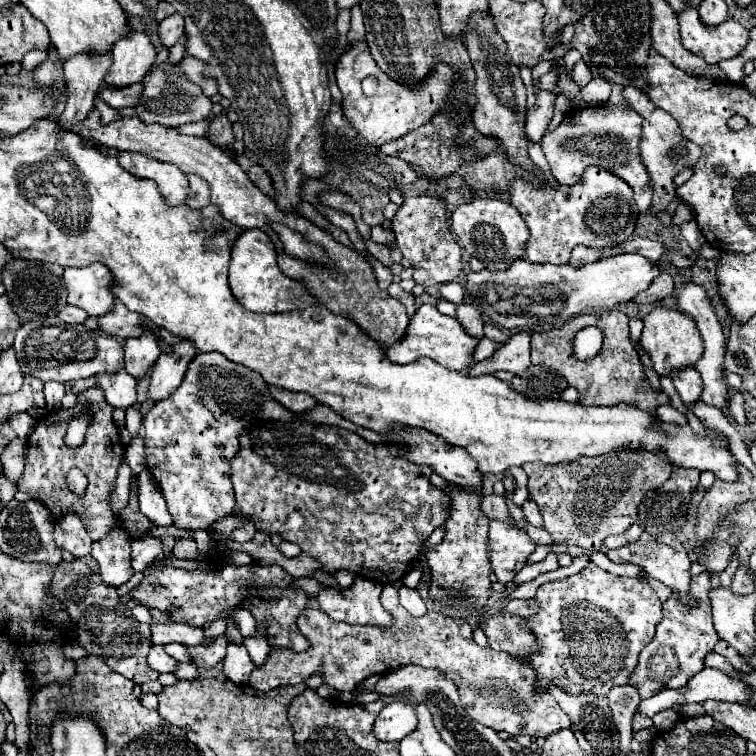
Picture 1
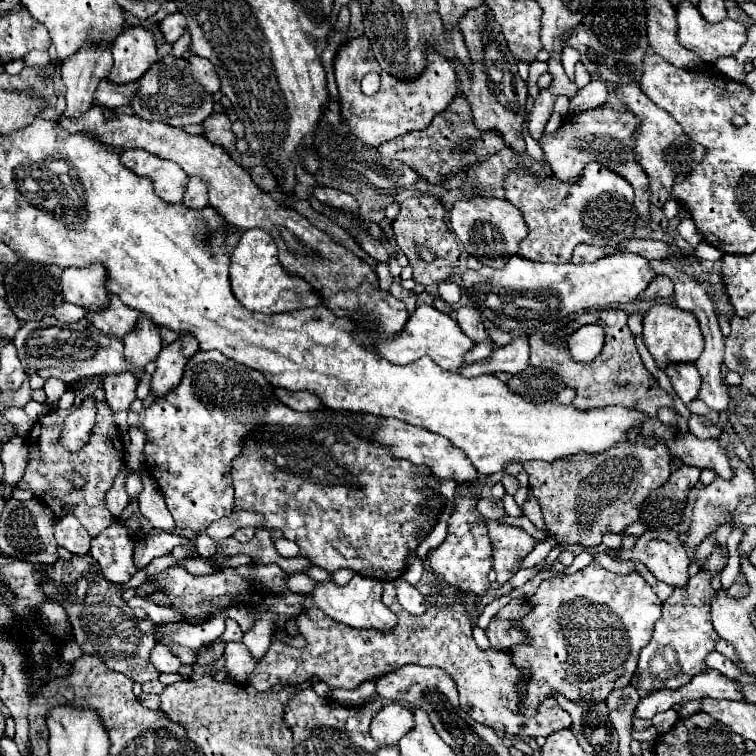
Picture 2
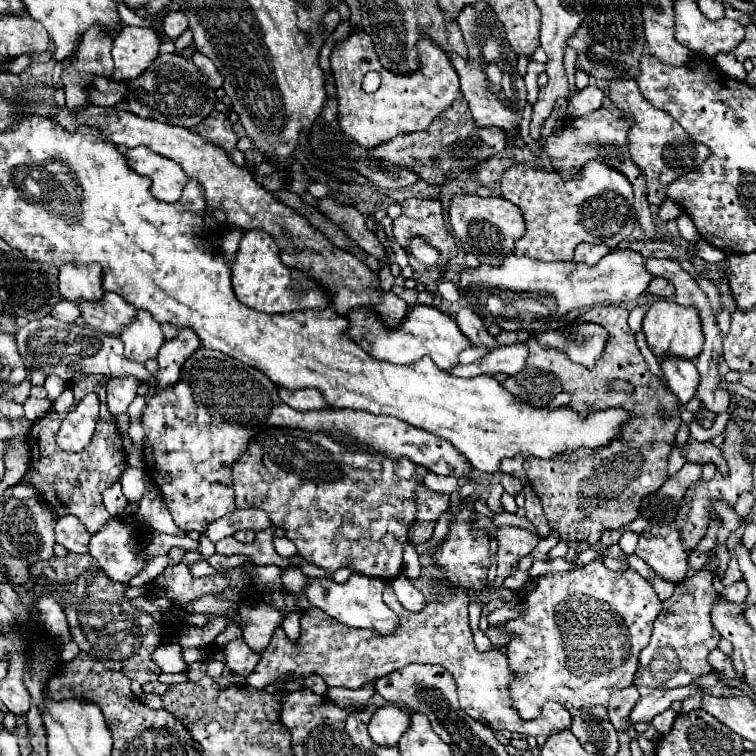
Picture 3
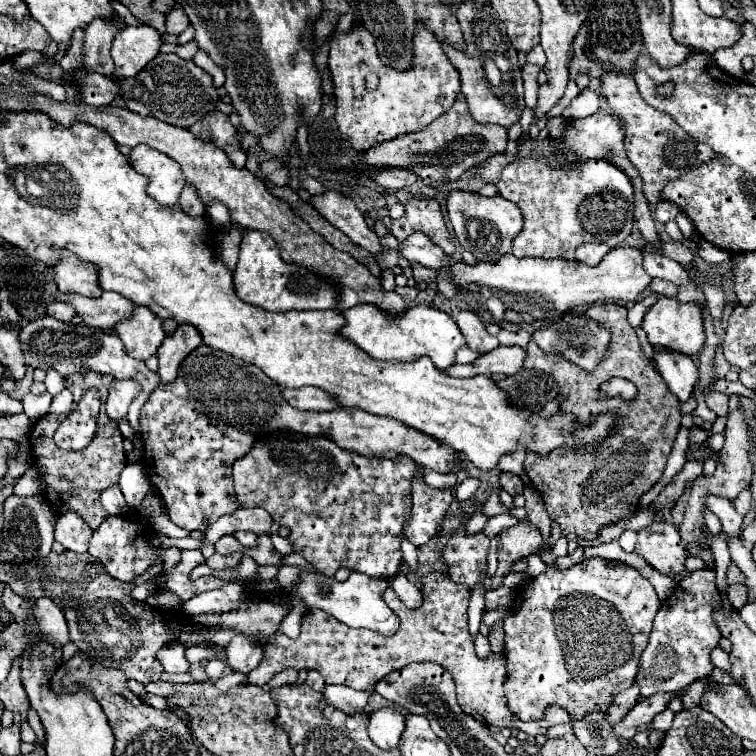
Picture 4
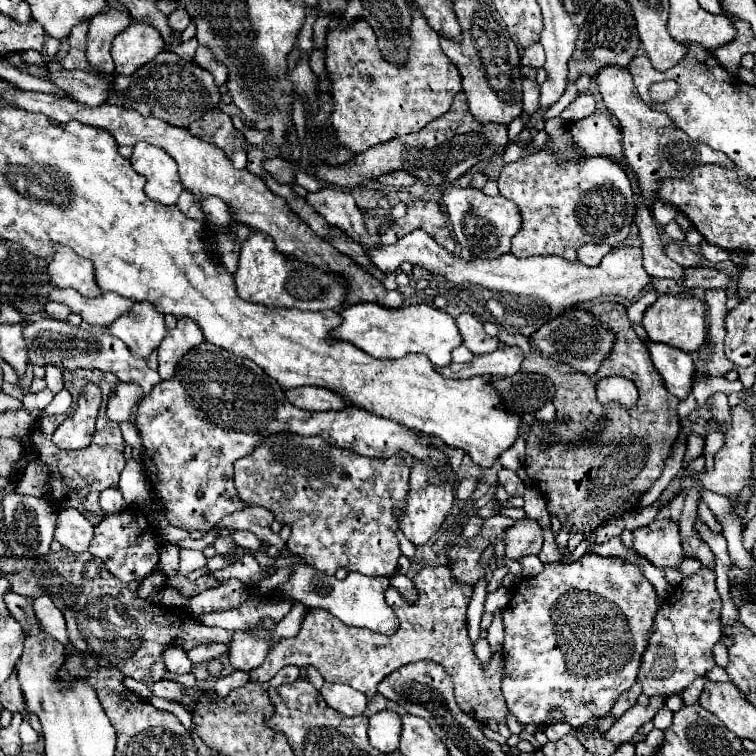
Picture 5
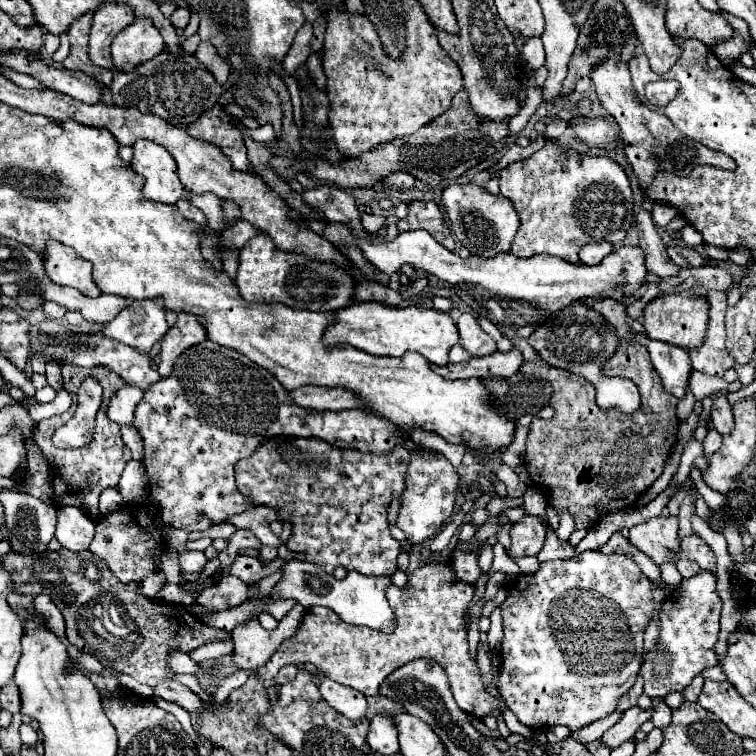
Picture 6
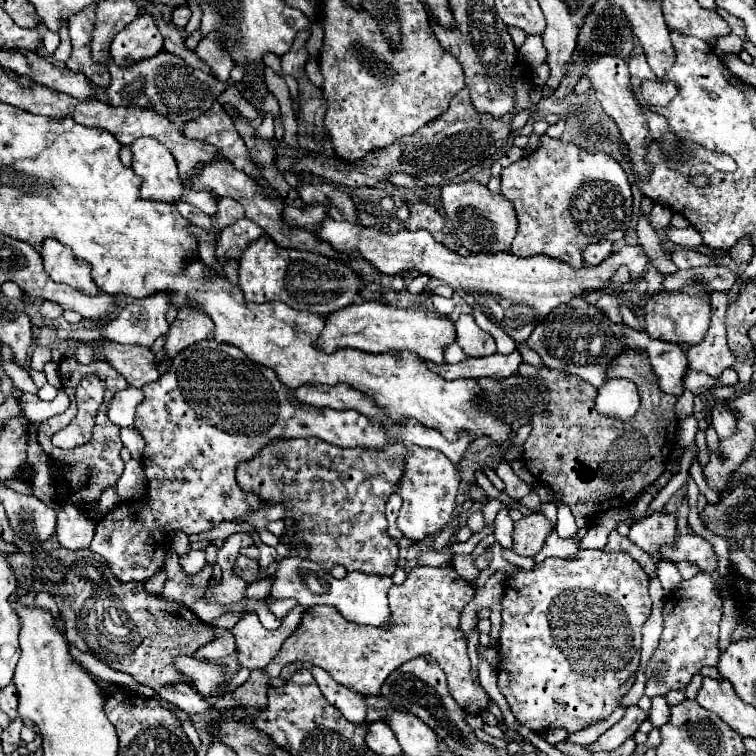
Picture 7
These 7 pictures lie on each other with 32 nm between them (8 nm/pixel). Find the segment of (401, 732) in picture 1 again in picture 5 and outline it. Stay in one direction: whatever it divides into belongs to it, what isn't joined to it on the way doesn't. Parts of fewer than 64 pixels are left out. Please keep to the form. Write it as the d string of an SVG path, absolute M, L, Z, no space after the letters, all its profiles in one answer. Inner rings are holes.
M378 712L370 718L368 726L368 738L374 748L378 748L384 754L392 754L398 750L398 738L400 738L400 716L392 712Z

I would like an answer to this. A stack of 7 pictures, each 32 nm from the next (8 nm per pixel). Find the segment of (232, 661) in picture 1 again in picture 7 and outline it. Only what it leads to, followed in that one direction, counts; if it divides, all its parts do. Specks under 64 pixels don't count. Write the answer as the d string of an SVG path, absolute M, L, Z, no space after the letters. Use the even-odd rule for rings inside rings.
M246 612L232 628L236 638L238 662L248 668L266 668L280 650L280 644L288 638L284 630L266 630L254 612Z

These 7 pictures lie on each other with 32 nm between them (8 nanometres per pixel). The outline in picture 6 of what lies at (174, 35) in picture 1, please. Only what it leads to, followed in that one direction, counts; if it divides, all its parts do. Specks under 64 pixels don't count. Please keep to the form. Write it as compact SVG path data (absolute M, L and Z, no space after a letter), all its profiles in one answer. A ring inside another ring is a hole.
M176 8L174 10L174 14L170 16L170 22L176 26L176 28L186 28L186 24L188 24L188 20L190 20L190 10L188 8Z

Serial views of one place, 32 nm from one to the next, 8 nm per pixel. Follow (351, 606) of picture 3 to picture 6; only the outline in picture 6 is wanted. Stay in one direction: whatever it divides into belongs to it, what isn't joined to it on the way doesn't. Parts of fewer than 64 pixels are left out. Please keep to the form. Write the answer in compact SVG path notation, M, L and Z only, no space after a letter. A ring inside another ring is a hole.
M298 558L284 562L280 572L282 572L282 578L274 586L274 600L294 598L304 608L328 606L334 612L338 612L338 616L346 620L348 624L370 626L376 630L392 632L394 620L392 620L392 610L386 600L386 590L392 584L388 576L364 576L360 572L351 571L344 580L336 580L332 574L326 574L318 564L304 562ZM330 580L336 580L336 582L330 582Z

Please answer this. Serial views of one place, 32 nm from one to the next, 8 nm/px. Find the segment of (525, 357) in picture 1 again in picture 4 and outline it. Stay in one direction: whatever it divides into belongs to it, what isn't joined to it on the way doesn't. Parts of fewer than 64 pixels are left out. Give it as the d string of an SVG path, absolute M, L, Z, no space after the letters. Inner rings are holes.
M498 346L496 350L478 356L470 364L452 364L444 372L448 376L456 376L456 378L470 378L470 376L478 376L478 374L512 376L522 368L524 358L526 358L526 352L520 346Z

